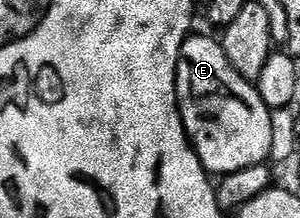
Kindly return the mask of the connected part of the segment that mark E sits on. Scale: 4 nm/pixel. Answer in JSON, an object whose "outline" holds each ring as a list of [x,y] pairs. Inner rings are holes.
{"outline":[[[194,33],[184,41],[178,58],[178,108],[186,135],[207,172],[218,177],[231,175],[240,169],[265,164],[270,159],[272,112],[264,105],[257,86],[244,81],[244,77],[232,69],[232,61],[228,61],[217,38],[209,39],[206,35]]]}

